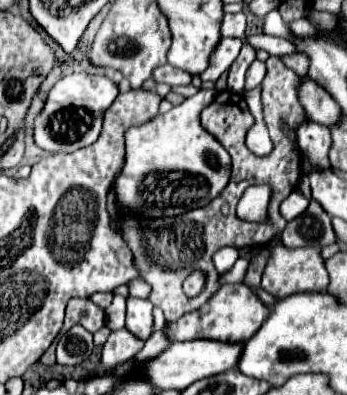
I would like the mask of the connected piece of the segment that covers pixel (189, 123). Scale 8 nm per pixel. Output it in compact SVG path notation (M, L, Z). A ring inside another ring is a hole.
M199 90L167 114L157 114L153 120L125 132L125 168L115 180L117 210L129 210L129 214L147 218L179 216L187 210L207 206L227 186L231 158L199 120L201 110L211 104L215 92Z

